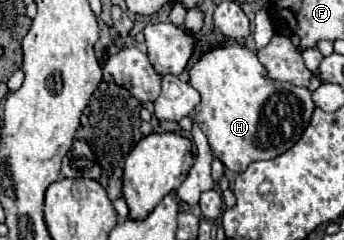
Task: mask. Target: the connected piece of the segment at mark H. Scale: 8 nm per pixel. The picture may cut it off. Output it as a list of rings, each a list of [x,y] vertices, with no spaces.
[[[232,39],[214,41],[190,67],[188,83],[202,97],[192,119],[208,137],[214,157],[234,173],[246,171],[254,161],[274,159],[288,151],[302,137],[316,109],[308,89],[270,79],[256,53]]]

